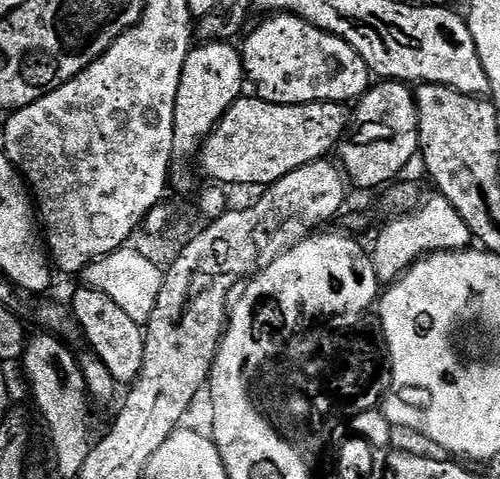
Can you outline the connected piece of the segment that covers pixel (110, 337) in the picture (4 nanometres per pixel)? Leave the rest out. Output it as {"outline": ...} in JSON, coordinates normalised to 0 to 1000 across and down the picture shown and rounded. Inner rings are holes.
{"outline":[[[162,597],[158,605],[140,622],[140,639],[166,714],[184,722],[178,724],[182,739],[194,741],[212,770],[220,770],[234,802],[270,800],[288,752],[288,683],[276,670],[266,670],[230,628],[220,628],[212,612],[196,612],[196,603],[172,597]]]}

